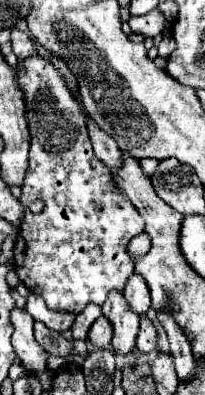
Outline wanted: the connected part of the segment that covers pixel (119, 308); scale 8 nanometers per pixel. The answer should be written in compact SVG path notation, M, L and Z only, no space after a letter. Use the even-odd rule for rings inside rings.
M110 291L106 303L102 305L102 313L112 321L114 337L112 345L118 353L128 353L134 349L134 339L138 333L140 315L136 311L130 311L130 305L126 303L126 297L122 291Z

